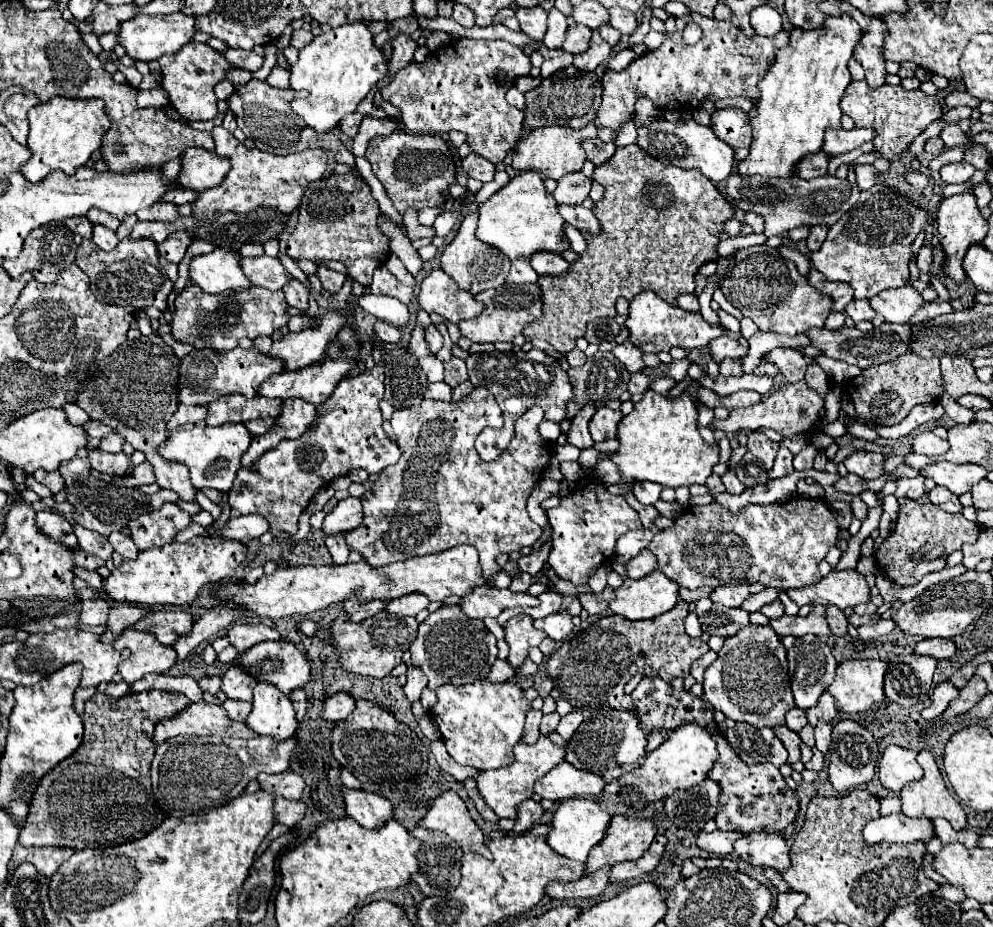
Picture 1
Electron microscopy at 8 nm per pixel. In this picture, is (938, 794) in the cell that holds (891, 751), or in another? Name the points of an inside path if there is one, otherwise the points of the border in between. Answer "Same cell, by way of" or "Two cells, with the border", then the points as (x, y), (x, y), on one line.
Two cells, with the border (899, 794), (906, 784), (922, 779), (923, 768), (917, 761), (919, 753)

